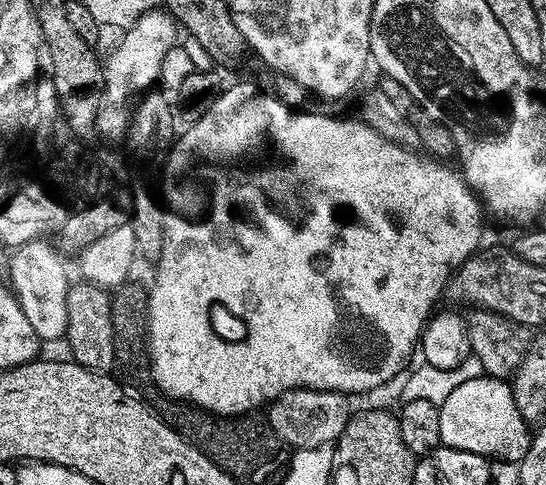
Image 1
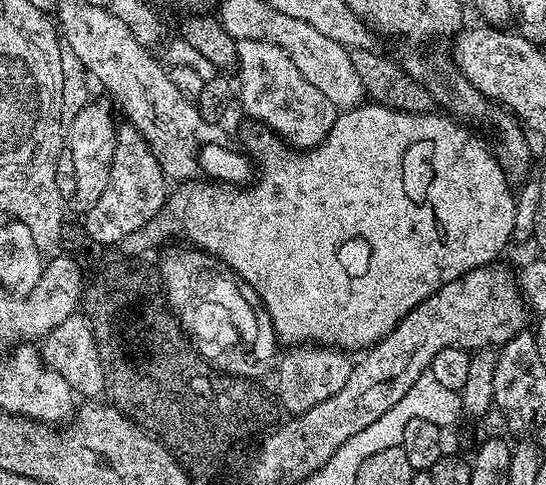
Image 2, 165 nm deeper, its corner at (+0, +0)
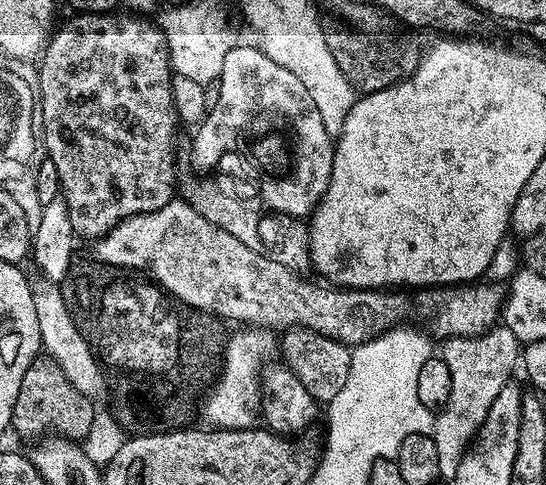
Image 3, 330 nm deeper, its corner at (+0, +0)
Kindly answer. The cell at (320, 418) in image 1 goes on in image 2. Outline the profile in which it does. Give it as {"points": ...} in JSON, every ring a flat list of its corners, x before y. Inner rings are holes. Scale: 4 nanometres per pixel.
{"points":[[292,346,285,352,288,353,279,357,278,367,274,372,275,395,281,409,292,416,301,416,303,412,314,410,314,406,338,394,338,390,342,390,342,385,346,383,346,378,350,378,353,361,348,360,347,351,331,346]]}

